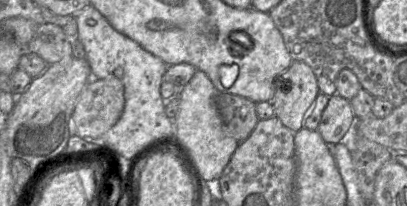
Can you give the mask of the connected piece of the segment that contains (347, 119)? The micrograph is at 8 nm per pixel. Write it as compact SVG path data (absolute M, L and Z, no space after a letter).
M338 94L329 96L317 131L329 146L342 141L350 128L354 127L357 118L350 101Z

